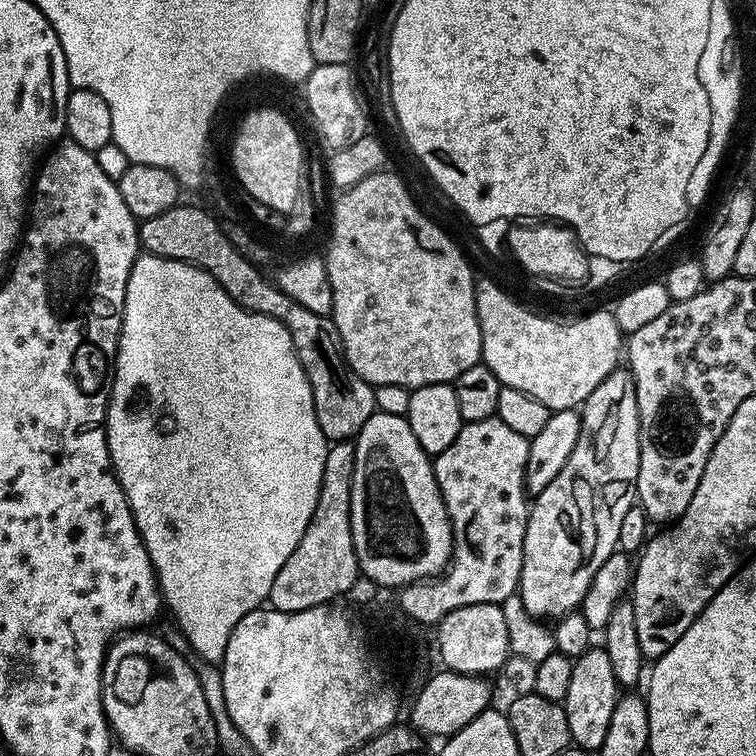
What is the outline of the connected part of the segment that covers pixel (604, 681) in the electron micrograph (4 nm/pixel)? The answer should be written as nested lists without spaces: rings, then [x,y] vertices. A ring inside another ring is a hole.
[[[593,646],[573,659],[570,686],[562,703],[575,747],[583,748],[588,754],[599,753],[600,747],[606,742],[606,730],[610,730],[610,717],[614,714],[617,699],[618,685],[614,670],[603,647]]]

